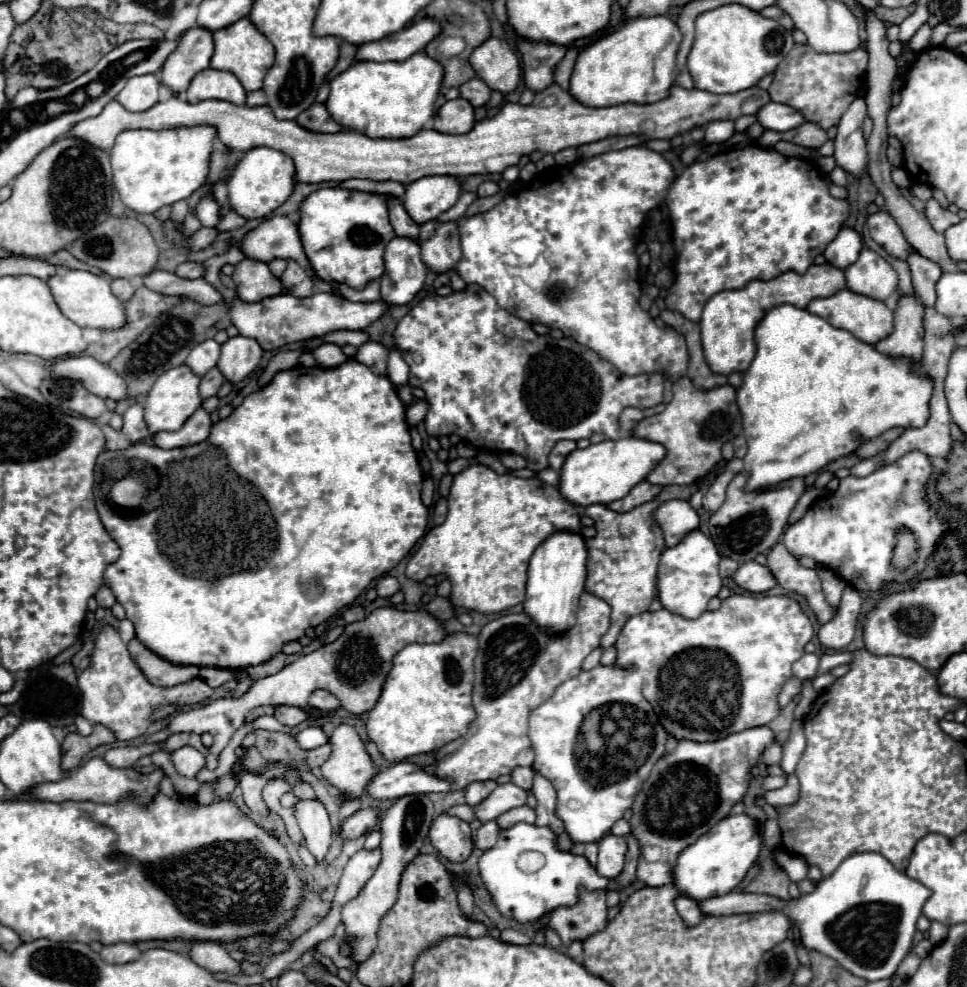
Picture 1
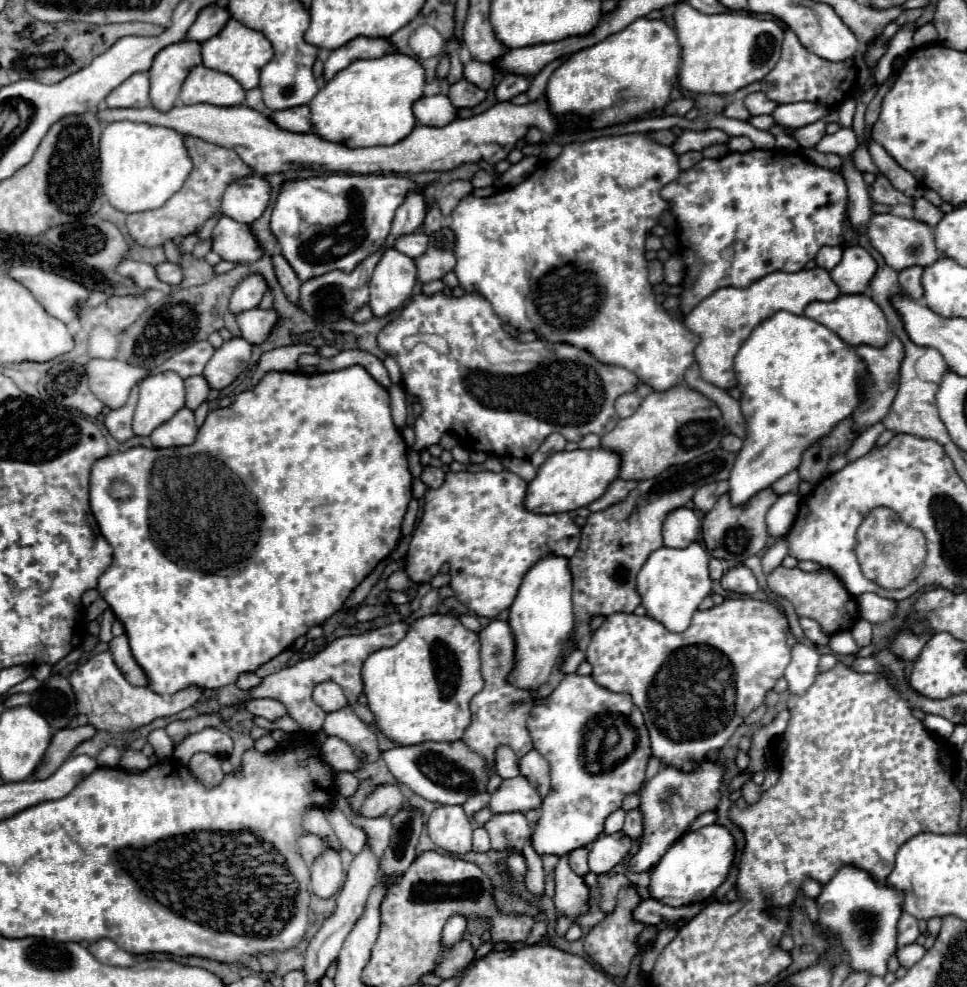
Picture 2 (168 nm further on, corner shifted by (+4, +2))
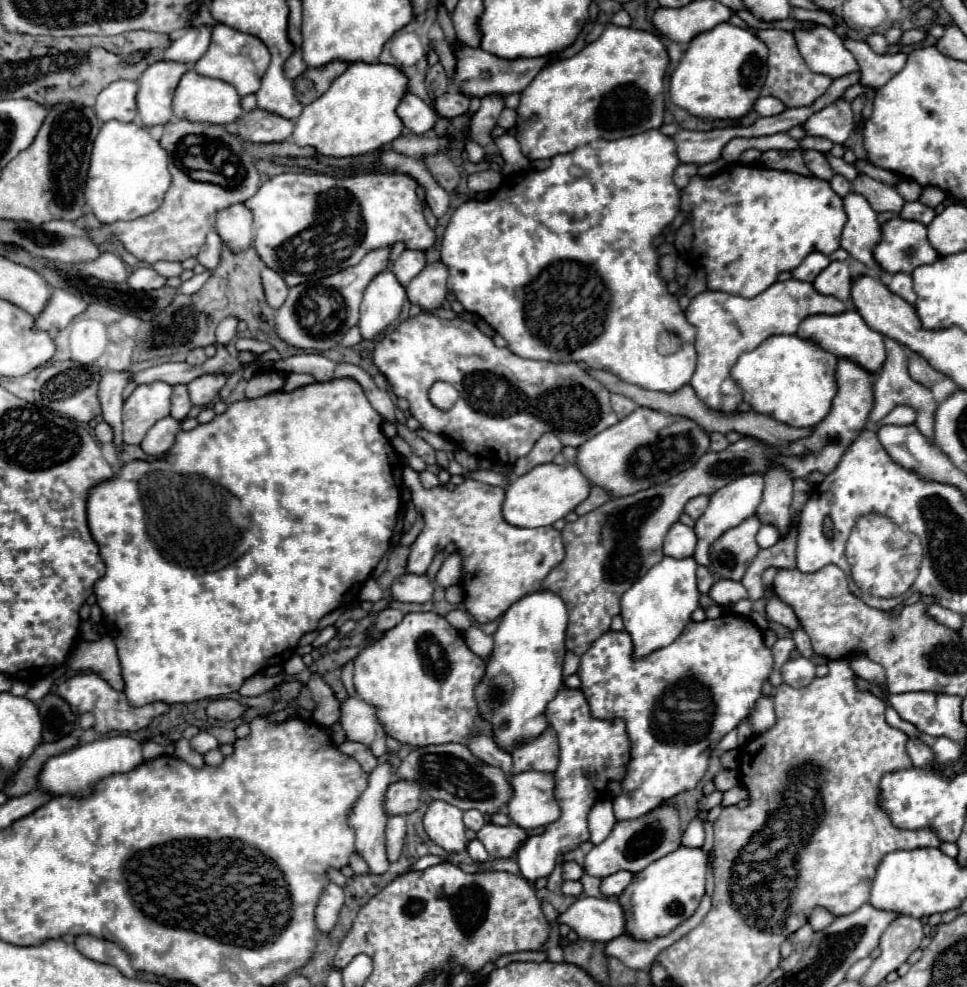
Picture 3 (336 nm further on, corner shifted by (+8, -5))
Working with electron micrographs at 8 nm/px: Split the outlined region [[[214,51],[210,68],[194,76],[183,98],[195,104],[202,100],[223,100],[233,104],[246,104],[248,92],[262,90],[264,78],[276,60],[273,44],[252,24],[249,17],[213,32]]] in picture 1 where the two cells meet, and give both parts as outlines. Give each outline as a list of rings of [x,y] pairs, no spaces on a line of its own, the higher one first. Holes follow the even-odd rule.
[[[249,17],[241,18],[227,28],[217,29],[213,32],[213,41],[214,51],[210,68],[235,74],[247,93],[263,89],[266,72],[273,66],[276,53],[271,41],[255,28]]]
[[[207,68],[194,76],[183,98],[195,104],[202,100],[223,100],[233,104],[246,104],[247,92],[235,74]]]

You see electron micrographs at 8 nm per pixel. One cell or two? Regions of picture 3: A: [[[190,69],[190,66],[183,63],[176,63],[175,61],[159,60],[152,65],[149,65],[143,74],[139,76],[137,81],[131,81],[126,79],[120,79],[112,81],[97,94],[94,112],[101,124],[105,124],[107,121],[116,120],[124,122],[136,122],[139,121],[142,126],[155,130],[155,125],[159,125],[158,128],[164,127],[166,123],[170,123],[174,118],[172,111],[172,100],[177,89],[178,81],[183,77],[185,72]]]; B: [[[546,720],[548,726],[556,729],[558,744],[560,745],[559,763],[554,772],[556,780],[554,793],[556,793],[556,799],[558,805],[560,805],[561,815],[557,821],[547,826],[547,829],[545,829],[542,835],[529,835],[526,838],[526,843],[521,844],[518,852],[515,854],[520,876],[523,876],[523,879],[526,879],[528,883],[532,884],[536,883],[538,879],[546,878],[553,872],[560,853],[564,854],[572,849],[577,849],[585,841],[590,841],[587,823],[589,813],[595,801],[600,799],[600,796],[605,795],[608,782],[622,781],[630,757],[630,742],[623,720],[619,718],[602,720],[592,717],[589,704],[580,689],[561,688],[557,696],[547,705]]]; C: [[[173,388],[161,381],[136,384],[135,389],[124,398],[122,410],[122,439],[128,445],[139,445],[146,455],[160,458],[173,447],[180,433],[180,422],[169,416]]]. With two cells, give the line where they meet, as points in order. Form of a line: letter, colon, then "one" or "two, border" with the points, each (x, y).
A: two, border (137, 81), (137, 90), (134, 97), (137, 120)
B: one
C: two, border (168, 416), (163, 416), (144, 435), (139, 445)

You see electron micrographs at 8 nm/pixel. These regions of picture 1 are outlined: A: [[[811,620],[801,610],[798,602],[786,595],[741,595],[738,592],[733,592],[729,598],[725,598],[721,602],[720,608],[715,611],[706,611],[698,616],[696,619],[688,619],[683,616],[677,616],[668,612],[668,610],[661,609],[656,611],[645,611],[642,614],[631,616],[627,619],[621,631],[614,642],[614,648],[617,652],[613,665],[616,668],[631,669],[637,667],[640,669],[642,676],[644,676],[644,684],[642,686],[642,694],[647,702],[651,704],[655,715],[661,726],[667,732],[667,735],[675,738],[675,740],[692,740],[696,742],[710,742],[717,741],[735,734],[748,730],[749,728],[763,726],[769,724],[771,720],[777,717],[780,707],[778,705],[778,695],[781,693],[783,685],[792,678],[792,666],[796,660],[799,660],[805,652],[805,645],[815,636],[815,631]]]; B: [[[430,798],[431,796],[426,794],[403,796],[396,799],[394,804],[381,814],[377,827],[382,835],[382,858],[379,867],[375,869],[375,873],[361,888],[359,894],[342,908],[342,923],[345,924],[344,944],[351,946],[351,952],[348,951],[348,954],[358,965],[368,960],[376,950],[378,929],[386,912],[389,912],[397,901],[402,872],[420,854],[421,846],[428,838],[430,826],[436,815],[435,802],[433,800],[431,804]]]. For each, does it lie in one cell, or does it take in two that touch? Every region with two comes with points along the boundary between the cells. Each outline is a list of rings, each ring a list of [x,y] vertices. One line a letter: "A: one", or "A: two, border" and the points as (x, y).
A: one
B: one

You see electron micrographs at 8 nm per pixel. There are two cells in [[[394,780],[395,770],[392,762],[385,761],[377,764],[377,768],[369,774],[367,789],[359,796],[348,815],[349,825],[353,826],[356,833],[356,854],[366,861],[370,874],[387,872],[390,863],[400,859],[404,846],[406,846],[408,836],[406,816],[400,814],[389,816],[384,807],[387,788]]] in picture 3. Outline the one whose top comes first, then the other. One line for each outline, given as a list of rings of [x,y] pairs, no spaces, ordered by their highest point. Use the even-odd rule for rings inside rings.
[[[385,761],[377,764],[377,768],[369,774],[367,789],[359,796],[348,815],[349,825],[353,826],[356,833],[356,854],[366,861],[370,874],[384,874],[390,868],[386,853],[386,827],[390,816],[385,810],[384,801],[387,788],[394,780],[395,770],[392,762]]]
[[[400,814],[390,816],[386,827],[386,853],[390,863],[400,859],[407,836],[406,816]]]

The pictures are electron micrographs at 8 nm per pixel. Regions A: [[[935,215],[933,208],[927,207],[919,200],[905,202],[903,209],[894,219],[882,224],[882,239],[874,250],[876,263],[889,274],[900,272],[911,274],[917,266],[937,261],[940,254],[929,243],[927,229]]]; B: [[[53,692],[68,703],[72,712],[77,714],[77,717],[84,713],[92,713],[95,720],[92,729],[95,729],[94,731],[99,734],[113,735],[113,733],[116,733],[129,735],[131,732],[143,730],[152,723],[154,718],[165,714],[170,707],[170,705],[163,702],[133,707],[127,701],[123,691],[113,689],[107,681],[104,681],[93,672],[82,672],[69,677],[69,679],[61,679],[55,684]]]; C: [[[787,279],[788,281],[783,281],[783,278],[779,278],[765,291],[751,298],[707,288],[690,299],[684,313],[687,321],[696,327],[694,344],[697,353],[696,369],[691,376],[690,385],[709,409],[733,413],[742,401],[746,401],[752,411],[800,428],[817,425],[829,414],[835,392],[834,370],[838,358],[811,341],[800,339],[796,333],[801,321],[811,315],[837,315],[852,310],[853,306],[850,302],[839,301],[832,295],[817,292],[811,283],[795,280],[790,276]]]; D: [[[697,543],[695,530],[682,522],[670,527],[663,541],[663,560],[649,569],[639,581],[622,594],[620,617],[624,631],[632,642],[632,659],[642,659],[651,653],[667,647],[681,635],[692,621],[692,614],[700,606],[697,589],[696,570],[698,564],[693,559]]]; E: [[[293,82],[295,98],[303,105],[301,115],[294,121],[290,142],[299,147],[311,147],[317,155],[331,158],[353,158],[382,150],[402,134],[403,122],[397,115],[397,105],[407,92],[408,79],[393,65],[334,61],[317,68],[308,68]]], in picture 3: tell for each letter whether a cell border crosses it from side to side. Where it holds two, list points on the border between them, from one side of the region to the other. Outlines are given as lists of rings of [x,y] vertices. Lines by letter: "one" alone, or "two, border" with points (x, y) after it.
A: two, border (897, 215), (902, 218), (918, 220), (926, 226)
B: one
C: two, border (795, 335), (772, 334), (738, 357), (730, 369), (730, 376), (741, 389), (744, 400)
D: two, border (664, 556), (673, 556), (675, 558), (691, 557)
E: two, border (348, 64), (344, 71), (318, 97), (303, 106)

